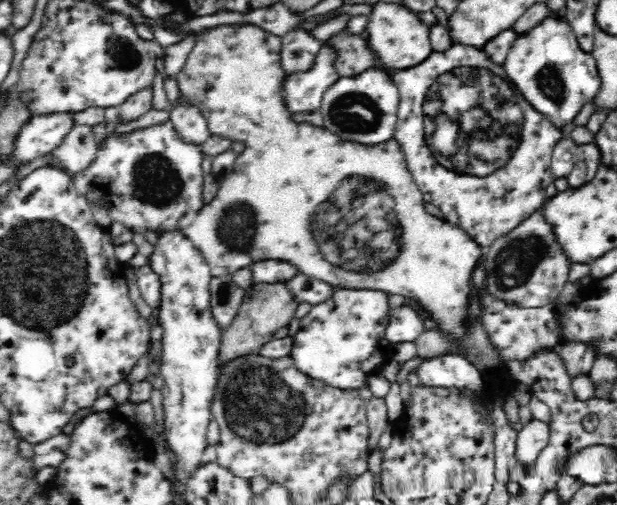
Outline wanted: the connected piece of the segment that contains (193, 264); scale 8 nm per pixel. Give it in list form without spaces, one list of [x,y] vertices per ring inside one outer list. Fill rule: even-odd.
[[[165,232],[158,236],[148,264],[160,275],[162,281],[161,305],[156,309],[153,320],[162,326],[162,350],[157,358],[160,376],[165,381],[162,388],[165,438],[168,447],[174,451],[175,465],[178,470],[192,475],[202,463],[202,455],[208,446],[206,435],[208,424],[213,420],[212,407],[215,389],[218,388],[219,355],[222,342],[222,328],[211,311],[210,281],[212,275],[201,252],[189,242],[183,232]]]

